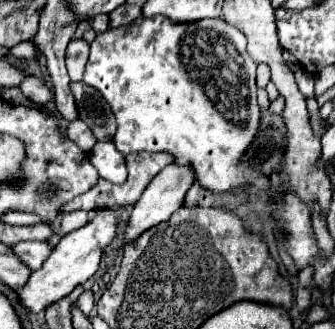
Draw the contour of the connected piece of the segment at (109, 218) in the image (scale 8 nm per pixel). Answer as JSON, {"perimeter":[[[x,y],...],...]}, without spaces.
{"perimeter":[[[122,207],[120,209],[96,209],[94,219],[90,223],[64,235],[62,241],[52,249],[48,261],[38,271],[32,271],[30,279],[26,281],[26,285],[22,289],[16,289],[20,305],[32,313],[40,313],[46,307],[50,307],[52,303],[70,295],[76,285],[82,285],[86,279],[90,279],[98,271],[98,265],[102,259],[102,249],[116,235],[118,221],[120,221],[118,217],[122,211],[124,211]]]}

